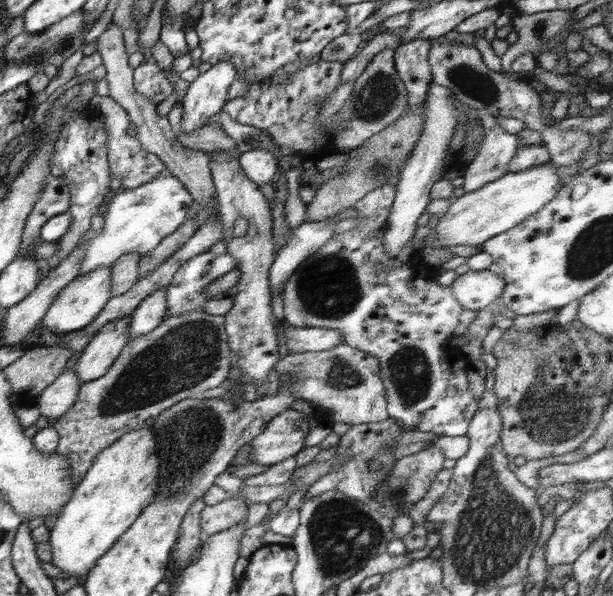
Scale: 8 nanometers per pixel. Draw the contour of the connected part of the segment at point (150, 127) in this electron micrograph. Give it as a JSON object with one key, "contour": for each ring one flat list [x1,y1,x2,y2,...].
{"contour":[[114,24,112,28,107,28,96,39,97,51,100,52,103,59,102,68,107,71,104,79,110,88,109,97,114,99,129,114,132,125,136,127,136,136,142,148,156,155,164,163,168,171,186,186,194,198,194,202,198,203,198,207,203,210,208,207,216,193,210,170,211,157,202,151,190,151,190,149,182,147,178,143,178,139,174,135,174,127,171,126,167,117,158,115,157,105,138,94,133,84,133,68,128,64,129,55,124,47,126,44,125,35,126,33]]}

